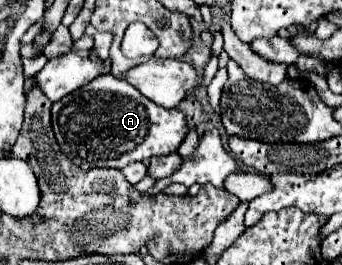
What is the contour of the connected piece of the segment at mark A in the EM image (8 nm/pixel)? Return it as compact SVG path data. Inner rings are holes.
M106 74L52 104L52 130L62 152L80 168L124 168L130 162L144 162L152 156L166 156L178 150L186 136L186 118L178 110L168 110L150 102L126 80Z

